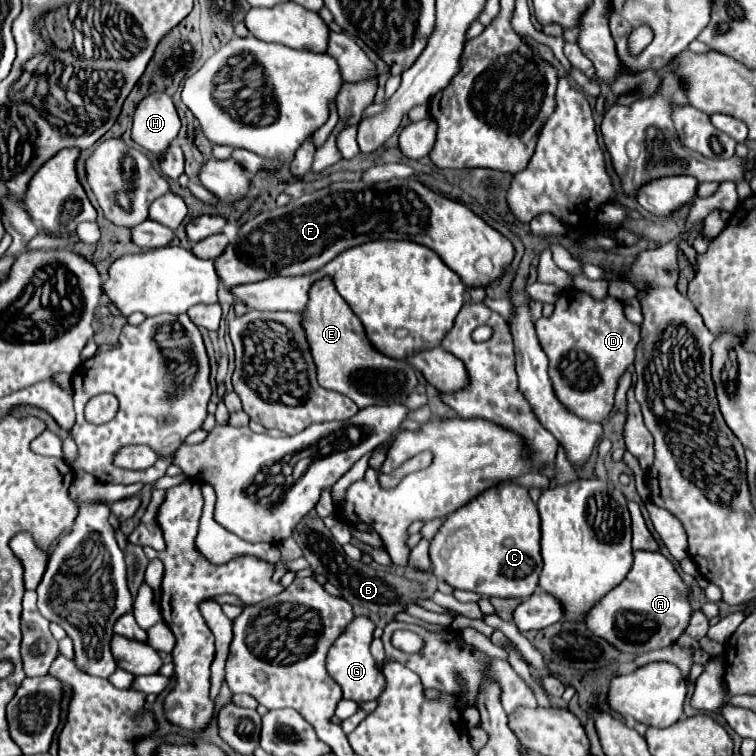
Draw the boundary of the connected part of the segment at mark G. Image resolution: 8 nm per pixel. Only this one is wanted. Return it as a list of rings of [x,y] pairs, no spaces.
[[[355,616],[355,620],[347,624],[347,628],[333,642],[327,654],[327,672],[335,676],[335,682],[341,686],[343,698],[347,700],[355,700],[355,702],[377,700],[379,694],[383,694],[383,688],[387,686],[383,672],[377,668],[377,660],[369,652],[369,646],[373,642],[373,630],[375,630],[375,624],[371,624],[367,616]]]

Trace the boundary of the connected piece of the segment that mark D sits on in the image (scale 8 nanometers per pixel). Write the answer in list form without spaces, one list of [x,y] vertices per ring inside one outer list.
[[[579,290],[563,292],[555,302],[555,312],[535,322],[539,344],[549,358],[549,378],[557,400],[583,420],[603,422],[613,410],[617,378],[633,364],[639,330],[625,318],[619,300],[611,296],[595,300]]]

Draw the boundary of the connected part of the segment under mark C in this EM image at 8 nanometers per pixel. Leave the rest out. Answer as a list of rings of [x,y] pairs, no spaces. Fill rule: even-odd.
[[[511,480],[501,482],[445,518],[431,540],[433,574],[453,588],[471,590],[487,598],[529,598],[543,568],[539,538],[539,514],[527,488]]]

